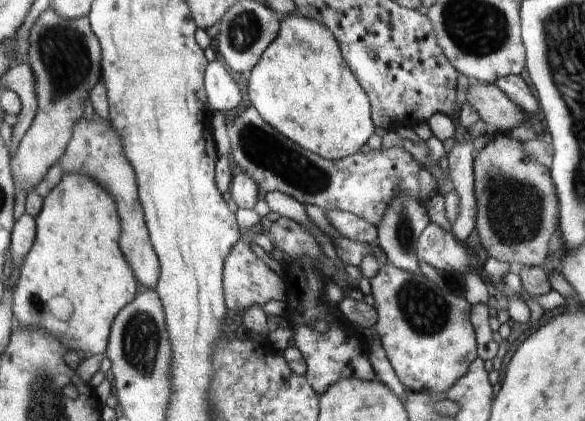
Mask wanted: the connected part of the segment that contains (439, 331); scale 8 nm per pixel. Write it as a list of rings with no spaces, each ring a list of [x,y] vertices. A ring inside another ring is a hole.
[[[393,264],[381,265],[380,270],[370,283],[370,294],[374,296],[374,307],[378,312],[378,321],[375,324],[376,332],[380,337],[382,348],[388,362],[396,373],[398,380],[405,388],[414,393],[428,391],[433,394],[445,395],[462,375],[466,375],[476,361],[476,337],[470,319],[470,305],[464,297],[454,293],[442,291],[432,280],[428,280],[420,272],[410,273],[398,269]]]

